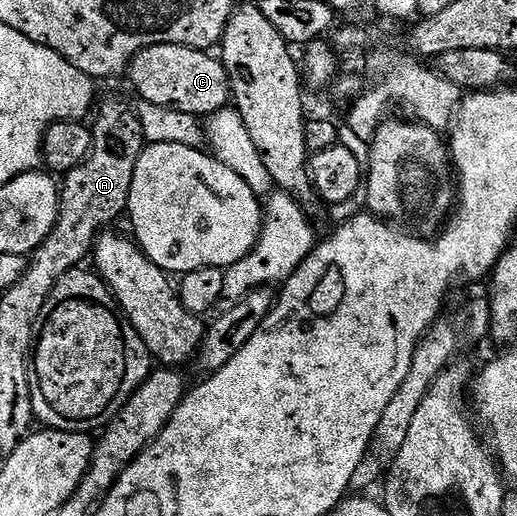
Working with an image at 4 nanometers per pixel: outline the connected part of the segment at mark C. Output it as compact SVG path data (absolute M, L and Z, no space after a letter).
M153 45L136 54L129 63L128 78L144 102L175 108L200 118L208 118L230 105L230 76L218 57L208 51L183 45Z

